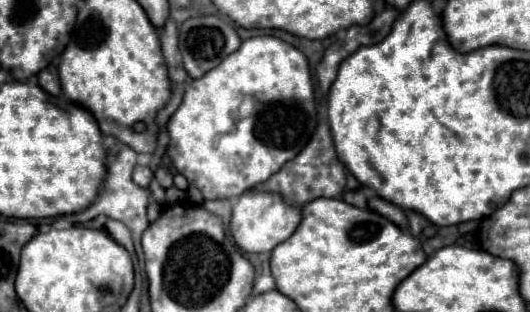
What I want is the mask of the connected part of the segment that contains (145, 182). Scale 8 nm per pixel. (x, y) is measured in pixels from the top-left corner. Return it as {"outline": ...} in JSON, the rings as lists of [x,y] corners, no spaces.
{"outline":[[[138,165],[138,167],[134,169],[134,183],[140,185],[140,187],[144,187],[144,189],[148,189],[152,177],[154,177],[154,173],[152,173],[152,169],[146,167],[146,165]]]}

